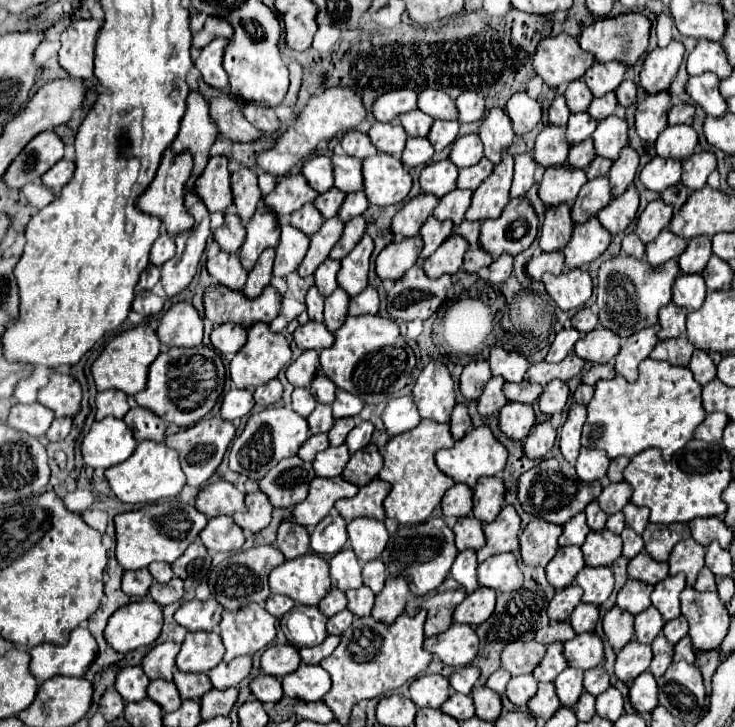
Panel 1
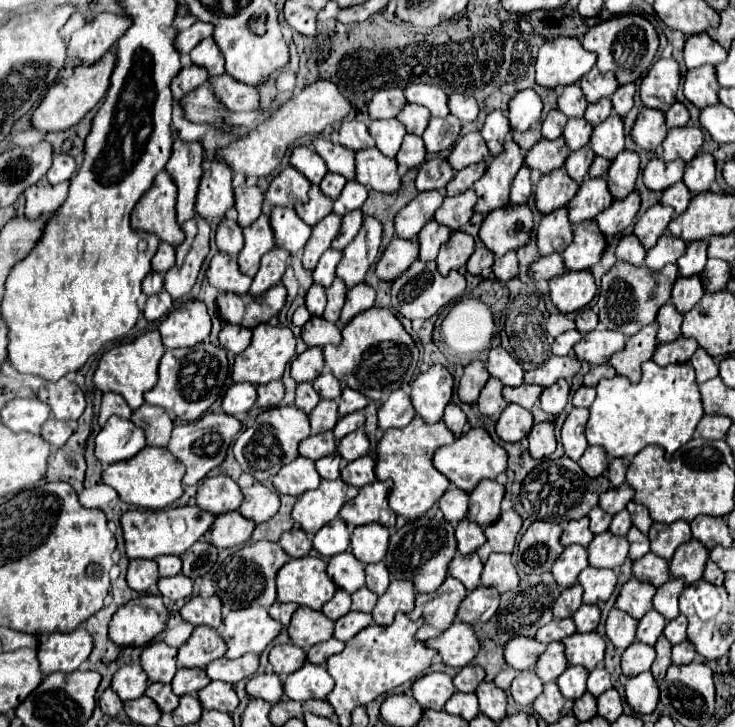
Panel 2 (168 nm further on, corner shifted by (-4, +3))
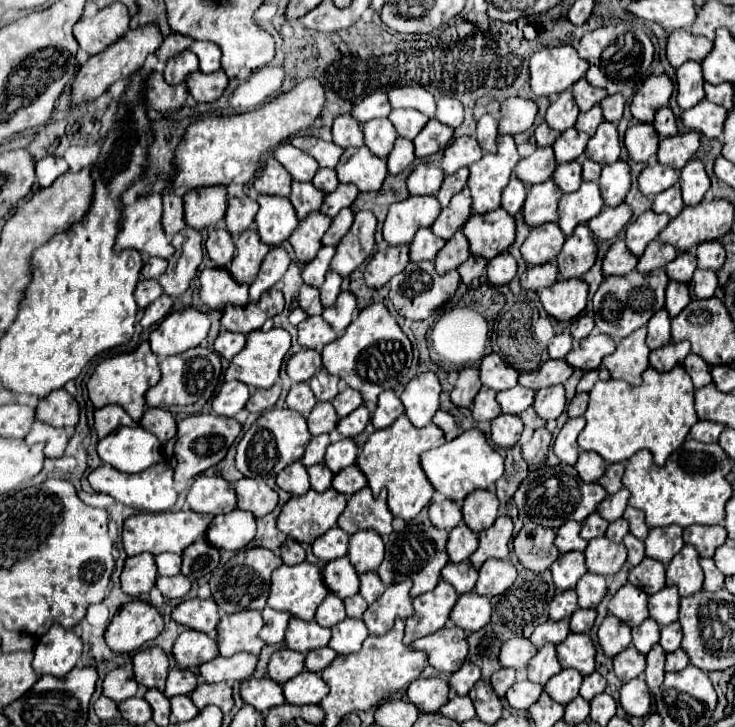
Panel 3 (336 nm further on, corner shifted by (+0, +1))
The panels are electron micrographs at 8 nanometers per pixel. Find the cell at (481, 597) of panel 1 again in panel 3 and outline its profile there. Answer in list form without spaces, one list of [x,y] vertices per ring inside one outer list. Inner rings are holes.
[[[475,590],[467,592],[467,594],[459,596],[459,602],[453,606],[449,618],[459,628],[463,628],[465,632],[481,630],[489,622],[489,618],[491,618],[489,598],[481,596],[481,594],[475,594]]]

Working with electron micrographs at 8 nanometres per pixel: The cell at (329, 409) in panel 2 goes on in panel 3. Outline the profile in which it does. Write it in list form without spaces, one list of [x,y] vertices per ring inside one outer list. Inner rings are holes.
[[[317,402],[315,408],[311,410],[311,414],[307,416],[309,432],[311,432],[313,436],[331,432],[331,430],[337,426],[337,422],[339,422],[339,418],[337,418],[331,402]]]

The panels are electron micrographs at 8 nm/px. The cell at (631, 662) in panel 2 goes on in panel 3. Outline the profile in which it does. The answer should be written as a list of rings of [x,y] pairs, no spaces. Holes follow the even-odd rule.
[[[633,646],[625,648],[621,654],[613,658],[615,674],[621,682],[629,682],[633,678],[639,678],[645,670],[645,654],[639,654],[633,650]]]

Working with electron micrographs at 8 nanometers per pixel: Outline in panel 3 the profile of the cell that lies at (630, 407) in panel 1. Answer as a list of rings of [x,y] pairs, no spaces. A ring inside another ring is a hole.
[[[677,366],[669,372],[647,368],[643,384],[631,386],[623,380],[597,382],[589,392],[589,406],[585,412],[585,428],[579,434],[579,446],[603,456],[605,462],[627,462],[635,452],[647,448],[653,452],[659,466],[665,464],[669,454],[677,450],[687,438],[691,426],[697,422],[693,408],[693,382],[691,376]]]

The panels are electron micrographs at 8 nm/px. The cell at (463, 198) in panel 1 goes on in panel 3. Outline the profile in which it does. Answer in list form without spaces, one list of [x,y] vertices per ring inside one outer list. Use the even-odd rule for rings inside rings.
[[[463,190],[451,198],[451,204],[447,208],[441,210],[431,230],[439,238],[449,240],[467,222],[469,216],[471,216],[471,196],[469,196],[469,190]]]

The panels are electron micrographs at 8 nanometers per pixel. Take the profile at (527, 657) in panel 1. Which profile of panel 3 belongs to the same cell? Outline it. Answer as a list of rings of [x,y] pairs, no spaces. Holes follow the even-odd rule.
[[[515,636],[515,638],[507,640],[507,642],[501,646],[499,662],[501,662],[505,668],[523,670],[523,668],[527,666],[527,662],[535,656],[535,652],[537,652],[537,648],[531,644],[531,640],[521,638],[521,636]]]

